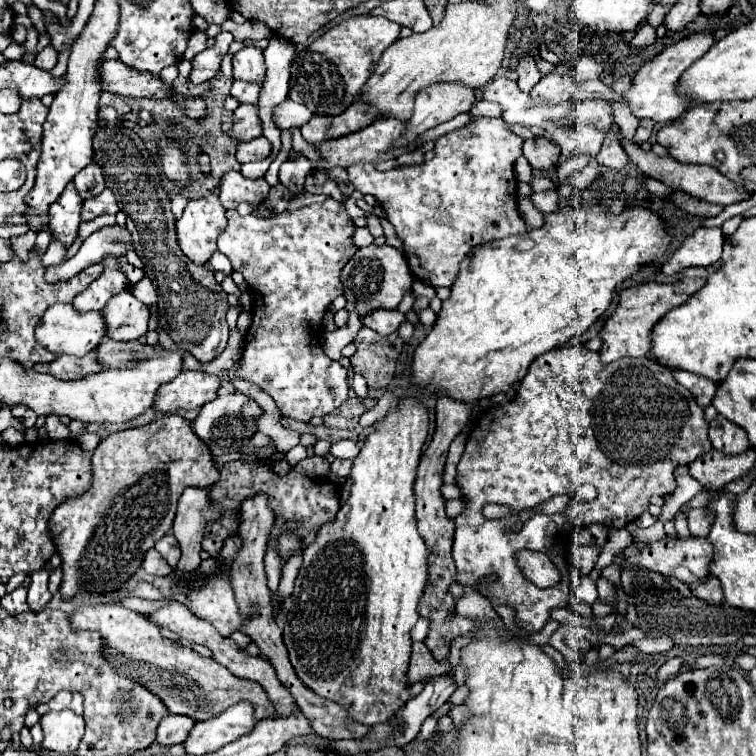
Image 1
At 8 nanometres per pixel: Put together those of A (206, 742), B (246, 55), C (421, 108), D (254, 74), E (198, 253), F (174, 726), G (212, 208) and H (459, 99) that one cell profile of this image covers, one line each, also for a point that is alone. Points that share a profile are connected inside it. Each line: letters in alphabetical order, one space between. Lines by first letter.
A
B D
C H
E G
F

